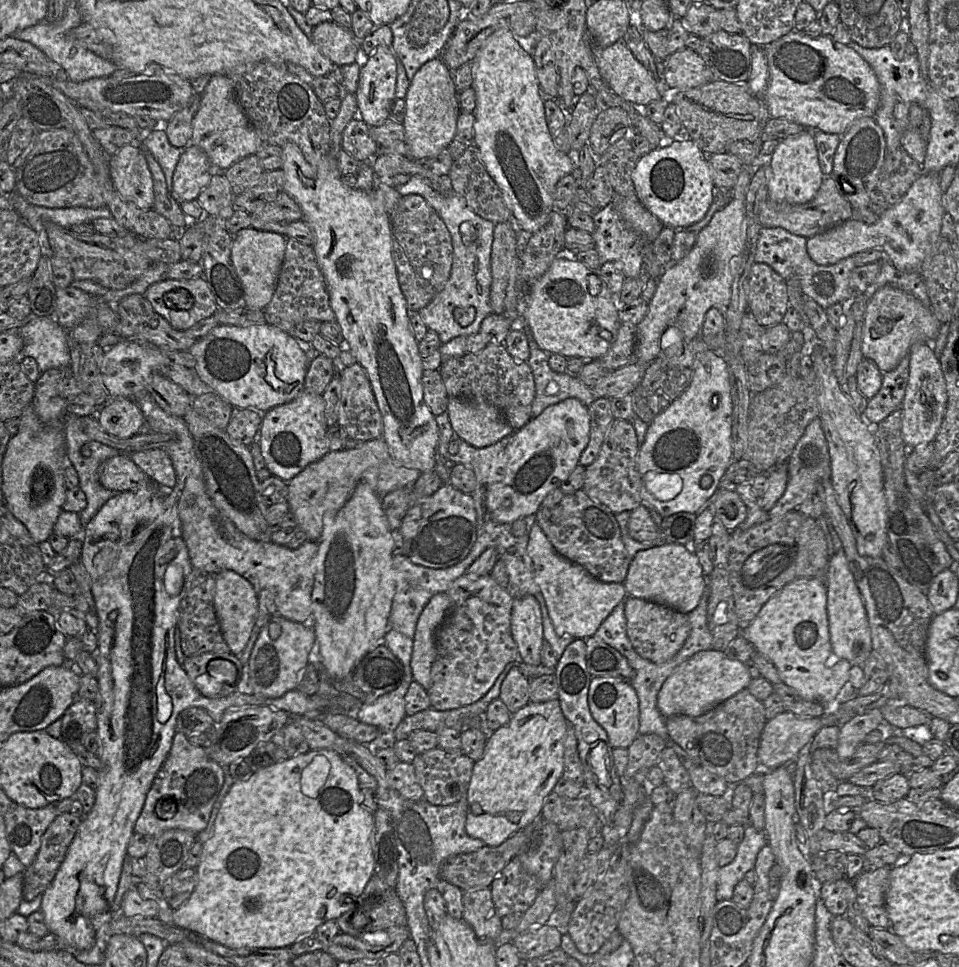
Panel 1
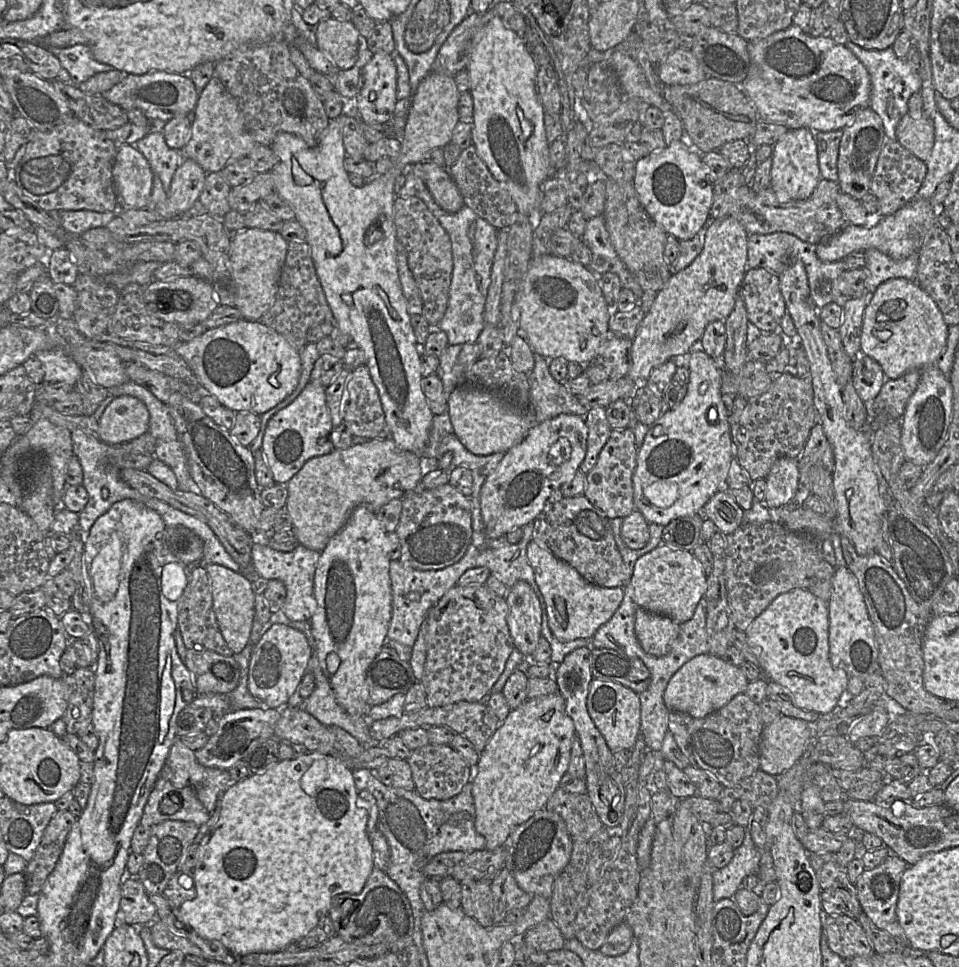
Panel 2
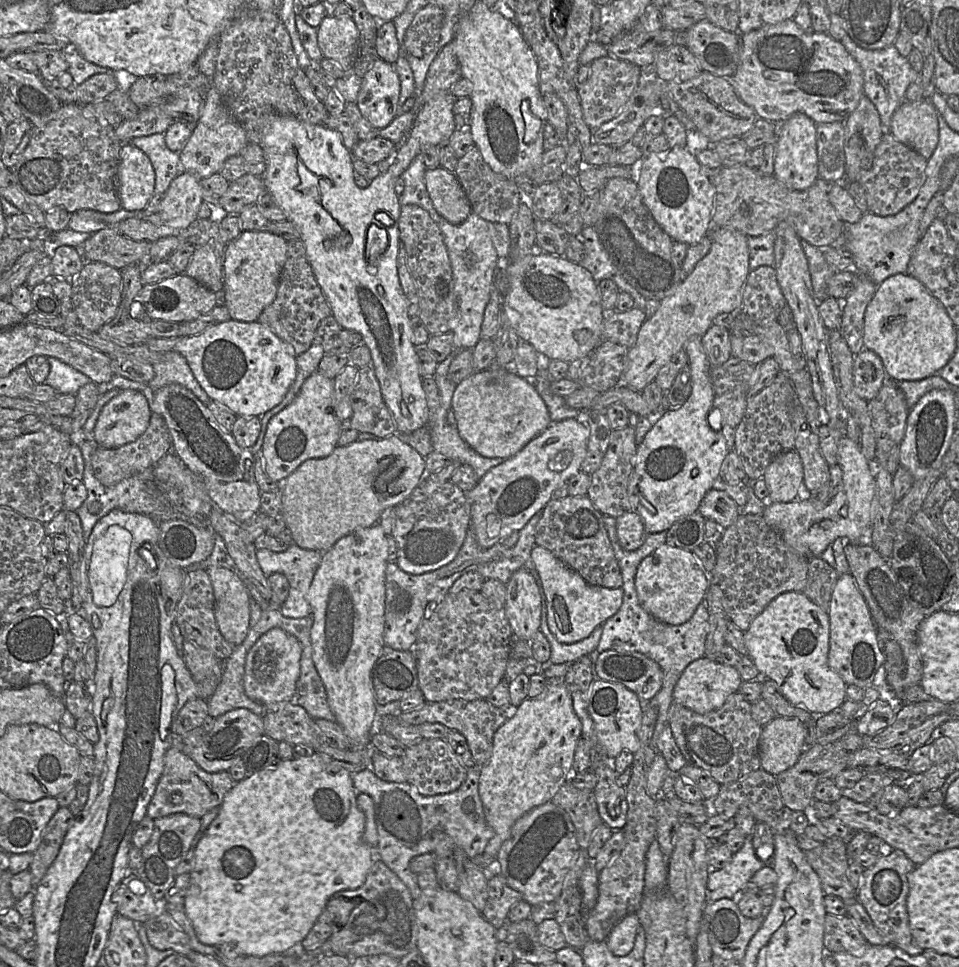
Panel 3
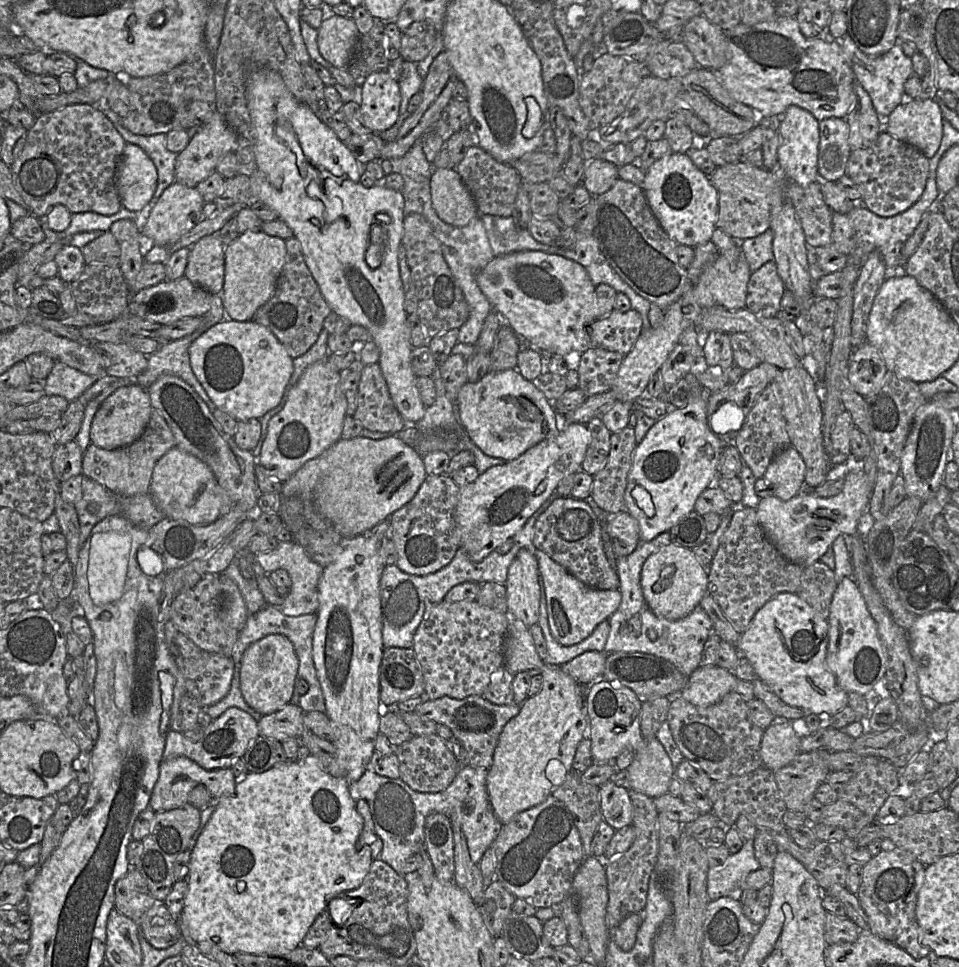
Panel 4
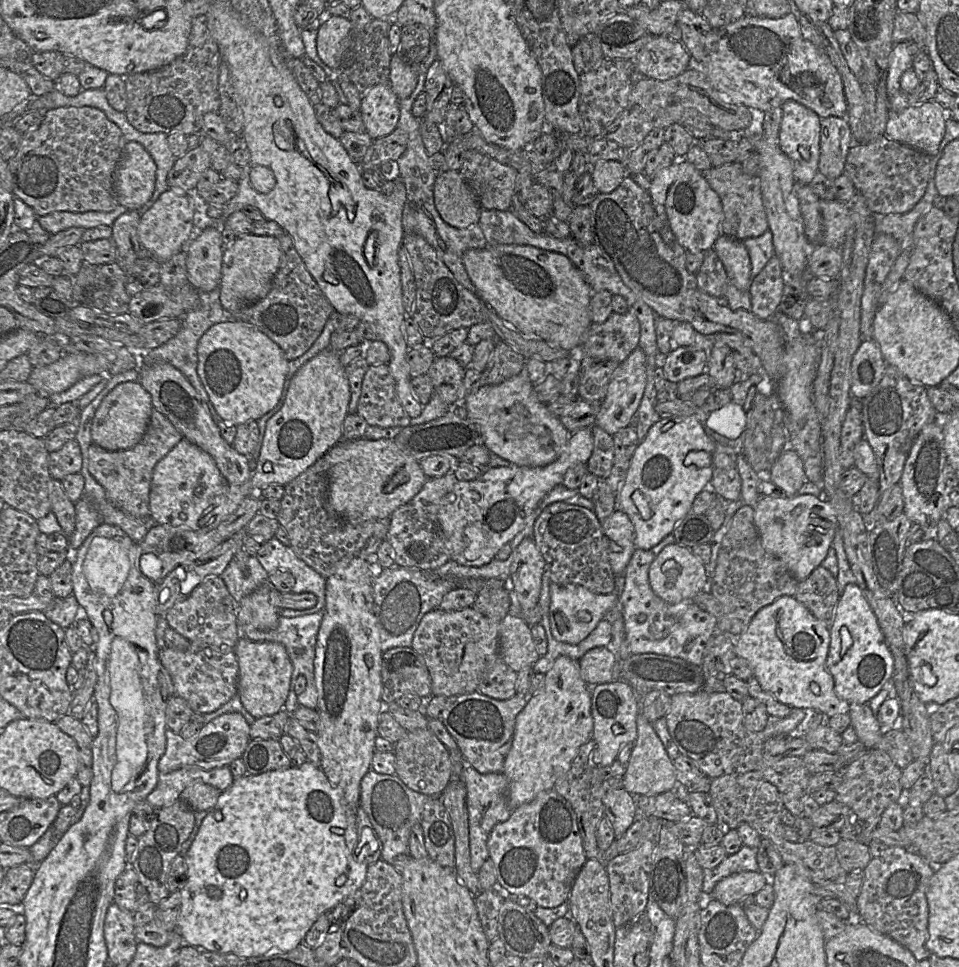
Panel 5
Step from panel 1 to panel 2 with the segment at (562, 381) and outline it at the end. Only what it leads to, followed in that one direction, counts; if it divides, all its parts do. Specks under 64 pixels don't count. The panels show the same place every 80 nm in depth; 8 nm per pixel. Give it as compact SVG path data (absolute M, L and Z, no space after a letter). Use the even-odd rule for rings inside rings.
M534 353L534 368L529 374L530 403L534 408L537 423L560 414L575 414L584 417L587 408L571 394L563 383L556 381L548 367L548 359Z

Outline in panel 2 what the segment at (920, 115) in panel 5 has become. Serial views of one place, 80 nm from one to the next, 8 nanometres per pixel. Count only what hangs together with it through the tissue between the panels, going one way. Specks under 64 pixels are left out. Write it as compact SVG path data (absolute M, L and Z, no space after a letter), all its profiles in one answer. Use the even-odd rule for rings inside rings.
M904 115L896 127L896 139L922 161L927 161L934 145L934 123L931 118L914 119Z

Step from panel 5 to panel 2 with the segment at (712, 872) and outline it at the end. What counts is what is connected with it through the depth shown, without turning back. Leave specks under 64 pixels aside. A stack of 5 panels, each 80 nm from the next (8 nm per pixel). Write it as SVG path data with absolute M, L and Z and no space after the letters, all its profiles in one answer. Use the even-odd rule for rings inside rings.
M746 830L744 841L734 851L732 860L712 873L714 901L733 899L743 880L749 875L757 875L761 857L762 851L754 844L749 830Z

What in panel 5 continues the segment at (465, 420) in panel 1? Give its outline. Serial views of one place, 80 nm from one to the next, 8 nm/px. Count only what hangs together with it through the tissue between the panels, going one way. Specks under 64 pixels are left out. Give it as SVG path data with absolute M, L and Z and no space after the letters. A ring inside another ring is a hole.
M524 366L519 375L497 385L483 385L464 401L469 417L479 428L483 445L490 453L520 467L542 467L552 463L562 452L570 434L559 417L550 413L547 404L537 399L533 385L527 378L527 369Z

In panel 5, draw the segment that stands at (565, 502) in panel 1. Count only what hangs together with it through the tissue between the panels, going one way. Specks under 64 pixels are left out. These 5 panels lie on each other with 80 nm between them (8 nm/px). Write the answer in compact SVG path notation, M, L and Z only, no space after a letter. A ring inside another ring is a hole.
M564 501L554 502L536 519L533 539L545 560L551 583L577 584L597 594L614 591L615 575L605 550L601 523L594 512Z

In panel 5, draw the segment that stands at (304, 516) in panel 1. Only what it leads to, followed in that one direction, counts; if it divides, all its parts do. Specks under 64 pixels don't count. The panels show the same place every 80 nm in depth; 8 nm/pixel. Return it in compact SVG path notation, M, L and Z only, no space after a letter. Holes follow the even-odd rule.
M341 439L324 454L325 461L327 509L352 525L390 518L396 509L420 492L427 479L419 461L404 454L393 439Z

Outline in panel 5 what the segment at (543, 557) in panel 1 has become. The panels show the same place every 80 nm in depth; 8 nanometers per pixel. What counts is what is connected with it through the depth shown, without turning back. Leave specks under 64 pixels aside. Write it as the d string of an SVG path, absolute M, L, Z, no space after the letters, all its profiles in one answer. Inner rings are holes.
M550 583L549 621L554 639L572 645L580 643L617 605L617 601L618 596L615 593L597 594L577 584Z

